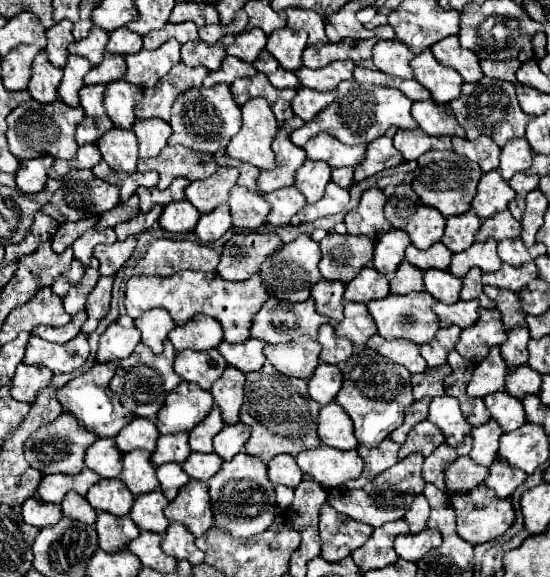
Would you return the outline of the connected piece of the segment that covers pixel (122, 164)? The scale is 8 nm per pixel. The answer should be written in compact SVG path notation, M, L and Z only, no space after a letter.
M111 128L101 140L97 140L97 148L111 168L123 172L137 170L137 138L131 130Z

